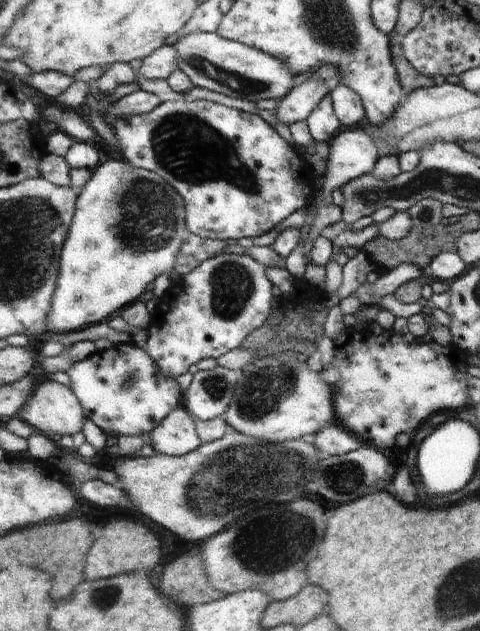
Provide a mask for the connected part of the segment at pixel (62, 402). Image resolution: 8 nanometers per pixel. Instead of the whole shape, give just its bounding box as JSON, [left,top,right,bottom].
[20,380,89,435]

